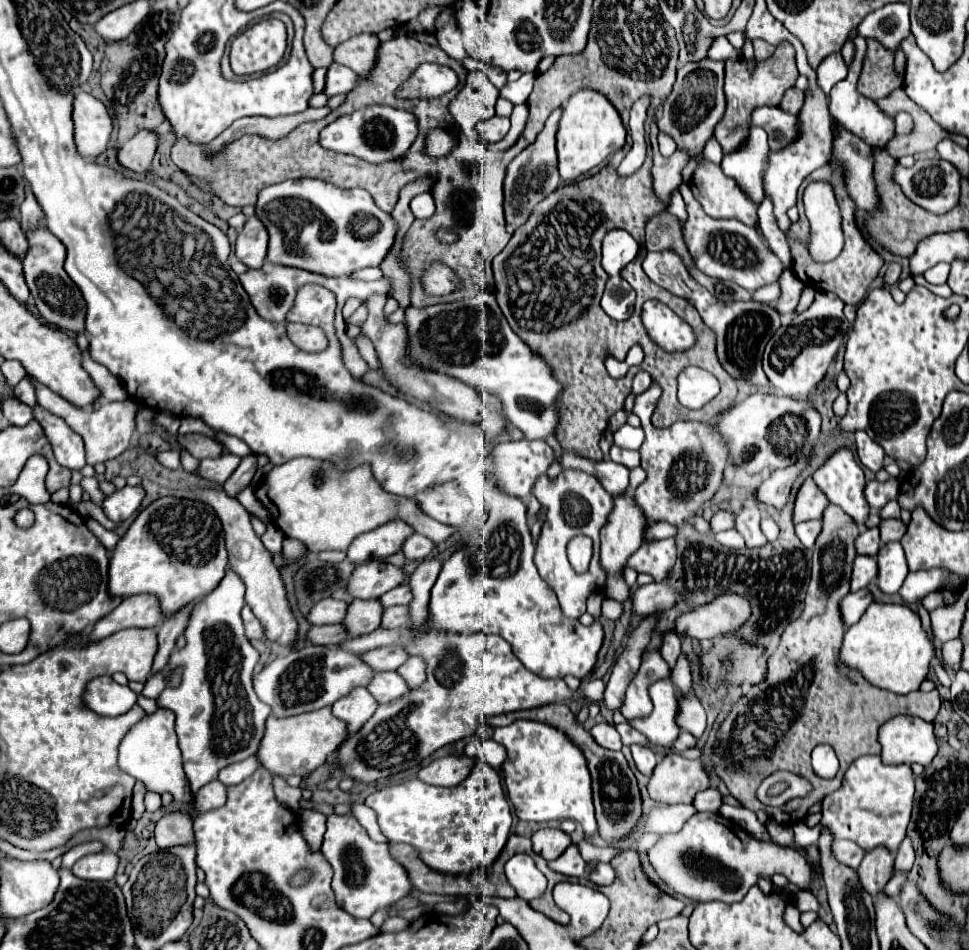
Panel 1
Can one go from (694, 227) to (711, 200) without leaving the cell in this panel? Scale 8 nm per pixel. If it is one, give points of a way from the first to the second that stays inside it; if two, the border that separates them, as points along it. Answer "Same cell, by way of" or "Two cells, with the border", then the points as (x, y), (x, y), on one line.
Two cells, with the border (689, 184), (693, 196), (695, 196), (703, 210), (711, 218), (740, 220), (743, 224), (754, 227)

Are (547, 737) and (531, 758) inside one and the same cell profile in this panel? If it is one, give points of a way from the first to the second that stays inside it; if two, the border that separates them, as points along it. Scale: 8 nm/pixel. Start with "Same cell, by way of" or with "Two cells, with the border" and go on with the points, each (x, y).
Same cell, by way of (543, 754)

